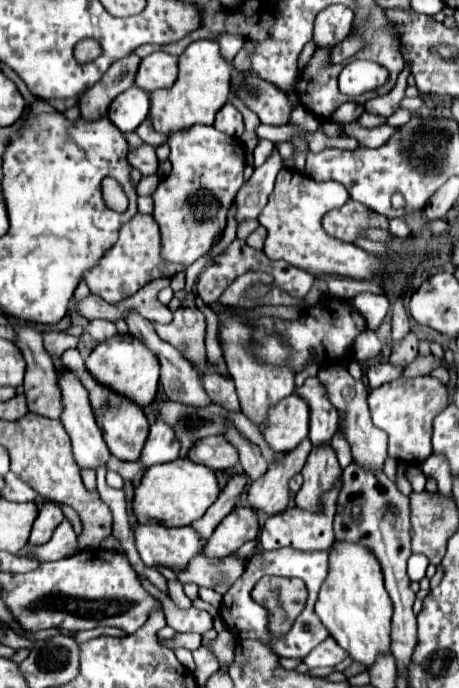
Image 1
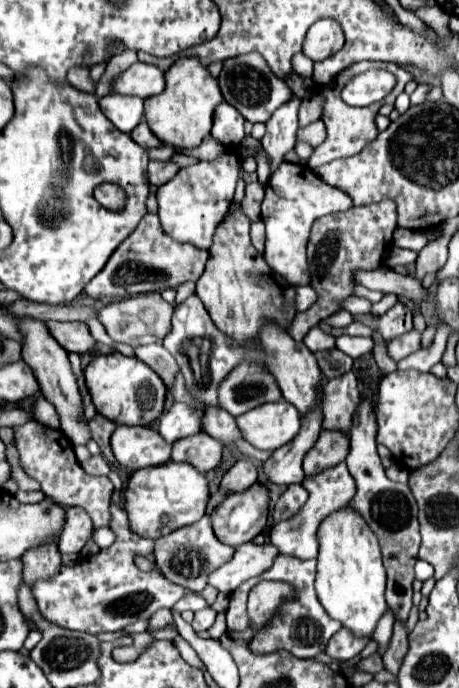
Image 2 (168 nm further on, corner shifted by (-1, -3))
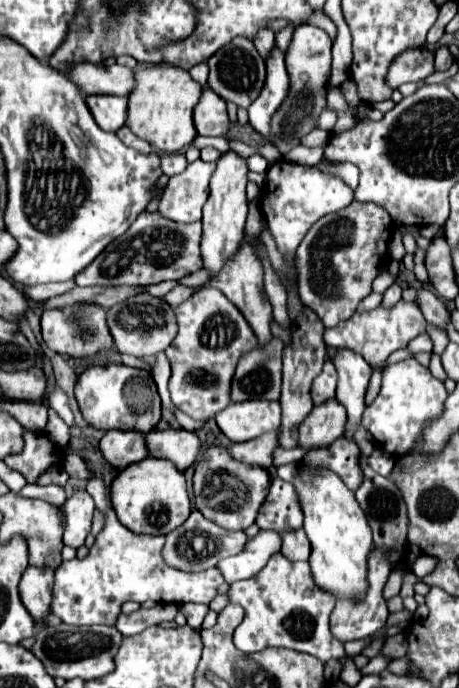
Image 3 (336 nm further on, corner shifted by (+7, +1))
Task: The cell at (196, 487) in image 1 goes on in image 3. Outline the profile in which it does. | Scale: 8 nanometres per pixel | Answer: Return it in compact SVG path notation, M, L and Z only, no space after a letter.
M153 456L137 464L129 464L119 472L111 484L111 504L123 526L127 526L131 532L153 536L169 534L191 514L191 500L183 472L173 462Z

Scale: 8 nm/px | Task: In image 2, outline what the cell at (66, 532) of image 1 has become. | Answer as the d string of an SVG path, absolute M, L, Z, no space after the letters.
M69 508L67 522L59 540L59 552L77 554L89 542L91 536L93 536L93 524L87 512L83 512L83 508Z

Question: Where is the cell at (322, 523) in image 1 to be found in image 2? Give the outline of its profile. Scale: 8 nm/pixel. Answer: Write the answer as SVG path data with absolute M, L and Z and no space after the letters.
M341 462L335 468L329 468L325 472L319 472L315 476L305 476L303 486L309 492L307 504L291 520L285 520L285 522L275 524L275 528L271 528L269 538L271 538L271 544L275 544L279 548L281 554L295 556L299 560L309 560L309 558L317 558L317 548L319 548L317 528L319 528L321 520L325 516L329 516L331 512L335 512L337 508L343 508L355 496L355 480L349 474L347 464Z

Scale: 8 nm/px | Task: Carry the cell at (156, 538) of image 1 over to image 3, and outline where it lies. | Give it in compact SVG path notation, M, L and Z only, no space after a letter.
M193 510L189 520L183 526L175 528L173 532L169 532L165 536L165 546L161 550L161 556L163 556L165 564L169 564L171 568L177 568L183 572L201 572L201 570L215 568L221 558L227 558L227 556L241 552L245 542L247 542L245 532L241 532L241 530L239 532L227 532L225 528L219 528L217 524L205 520L201 516L201 512Z

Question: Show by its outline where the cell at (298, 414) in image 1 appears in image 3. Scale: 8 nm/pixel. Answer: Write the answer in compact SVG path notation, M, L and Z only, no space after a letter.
M247 400L229 404L217 414L217 426L231 442L247 442L281 426L281 404Z

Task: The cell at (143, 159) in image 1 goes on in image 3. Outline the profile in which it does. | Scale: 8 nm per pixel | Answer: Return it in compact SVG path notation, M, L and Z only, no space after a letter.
M171 152L171 154L163 154L161 156L161 170L165 176L175 176L179 172L183 172L183 168L187 168L187 158L185 152Z

